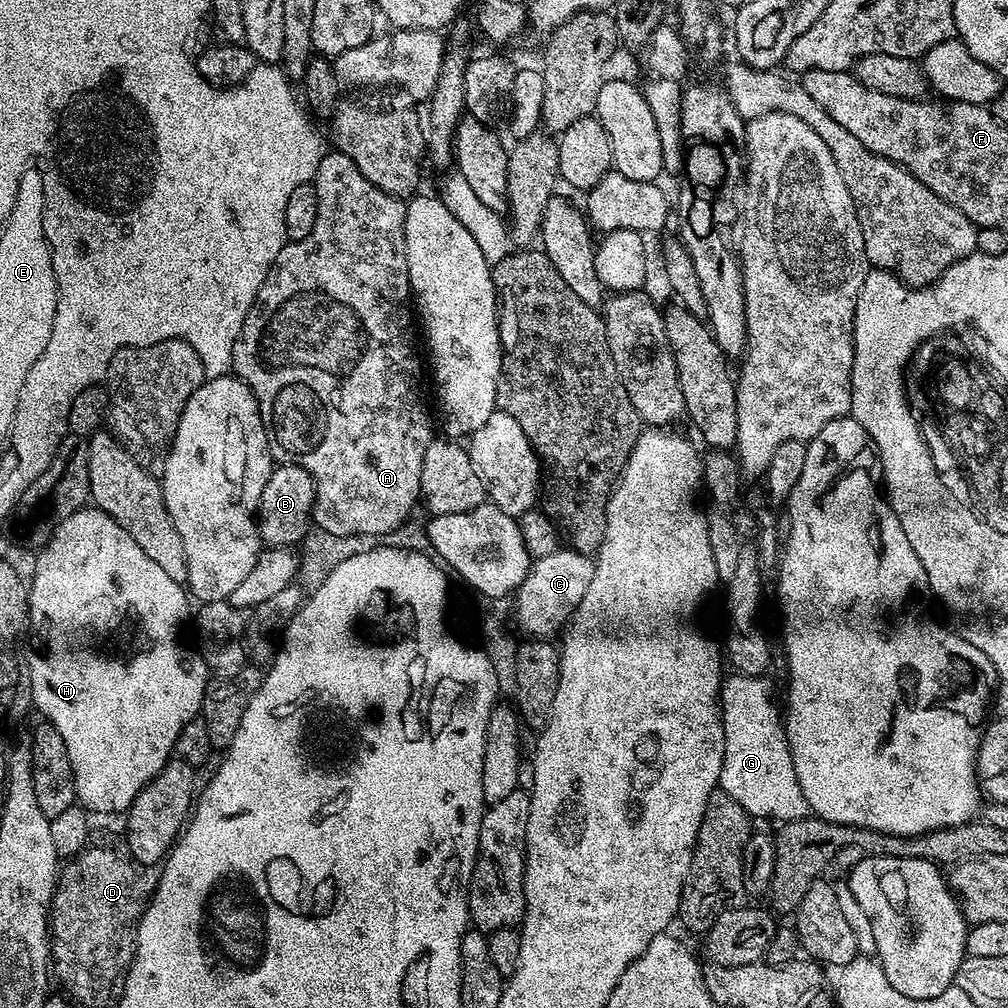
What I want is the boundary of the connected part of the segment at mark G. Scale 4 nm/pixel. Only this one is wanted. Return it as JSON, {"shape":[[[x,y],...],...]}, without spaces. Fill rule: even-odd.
{"shape":[[[732,674],[720,689],[723,722],[723,766],[719,789],[747,810],[749,817],[773,816],[776,822],[806,816],[804,791],[796,777],[782,712],[772,701],[772,688],[761,676]]]}

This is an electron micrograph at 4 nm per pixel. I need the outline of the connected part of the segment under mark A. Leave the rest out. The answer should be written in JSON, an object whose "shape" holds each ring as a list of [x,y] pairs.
{"shape":[[[335,150],[329,151],[330,154],[321,155],[320,165],[316,167],[314,183],[316,193],[318,194],[318,222],[314,222],[314,230],[304,240],[294,240],[285,243],[283,250],[277,254],[276,260],[269,268],[266,278],[260,287],[259,297],[249,314],[242,322],[242,330],[238,334],[238,338],[232,347],[232,366],[231,371],[234,373],[235,379],[247,386],[256,403],[260,406],[260,420],[264,423],[264,432],[268,436],[268,453],[273,456],[277,465],[297,464],[306,470],[312,476],[312,484],[316,487],[316,500],[312,504],[312,520],[315,527],[326,530],[330,534],[338,534],[339,536],[379,536],[387,537],[387,532],[392,532],[408,515],[412,512],[416,500],[421,499],[420,479],[422,478],[422,470],[424,469],[424,455],[426,450],[432,445],[434,433],[432,433],[432,420],[428,417],[428,408],[424,405],[424,400],[420,397],[420,356],[416,353],[416,336],[412,333],[412,316],[408,313],[408,308],[404,303],[410,300],[410,285],[408,283],[408,247],[404,241],[404,213],[405,205],[401,203],[397,197],[391,196],[383,192],[378,186],[374,186],[365,178],[358,170],[358,166],[354,166],[354,162],[344,152]]]}

